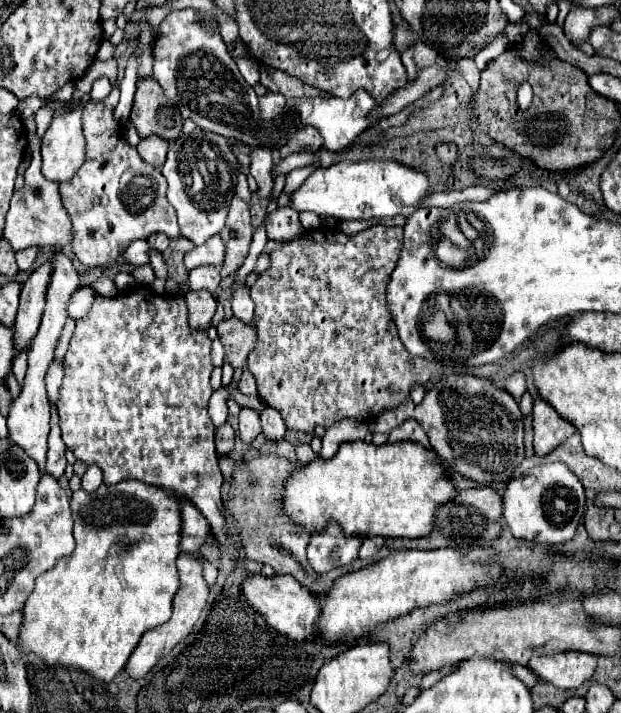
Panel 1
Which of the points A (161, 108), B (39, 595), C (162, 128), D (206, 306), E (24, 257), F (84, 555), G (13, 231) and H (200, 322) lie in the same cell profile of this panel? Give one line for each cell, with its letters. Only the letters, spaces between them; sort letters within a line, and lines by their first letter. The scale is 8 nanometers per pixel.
A C
B F
D H
E
G

